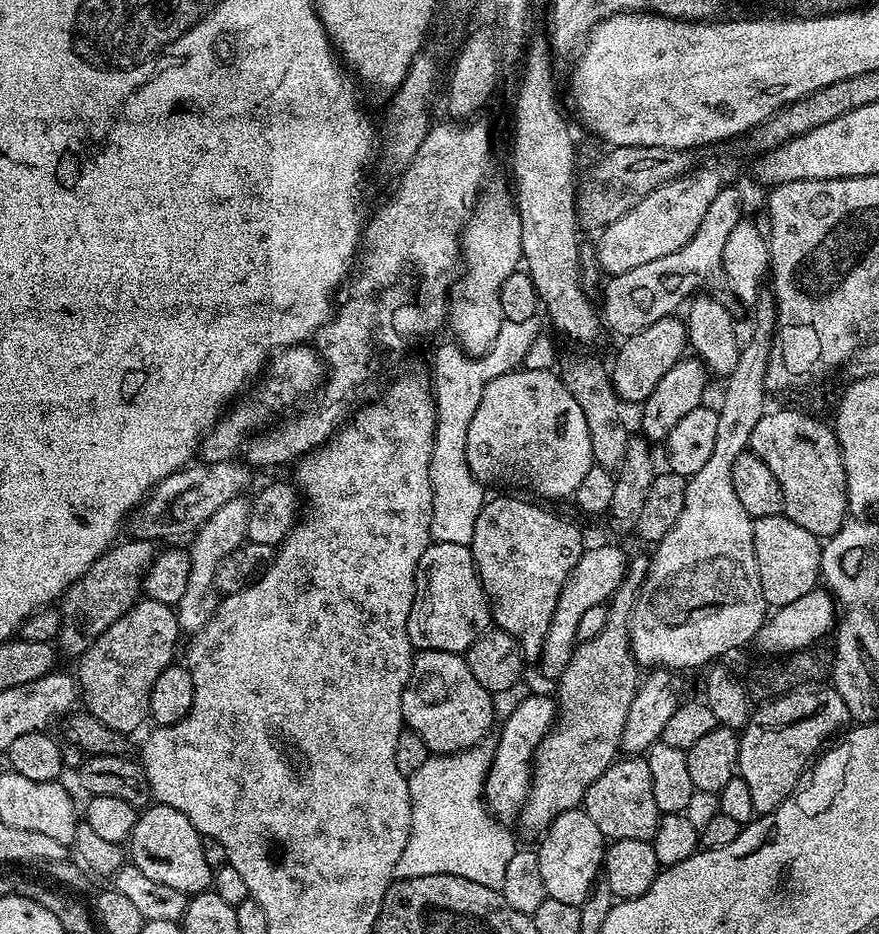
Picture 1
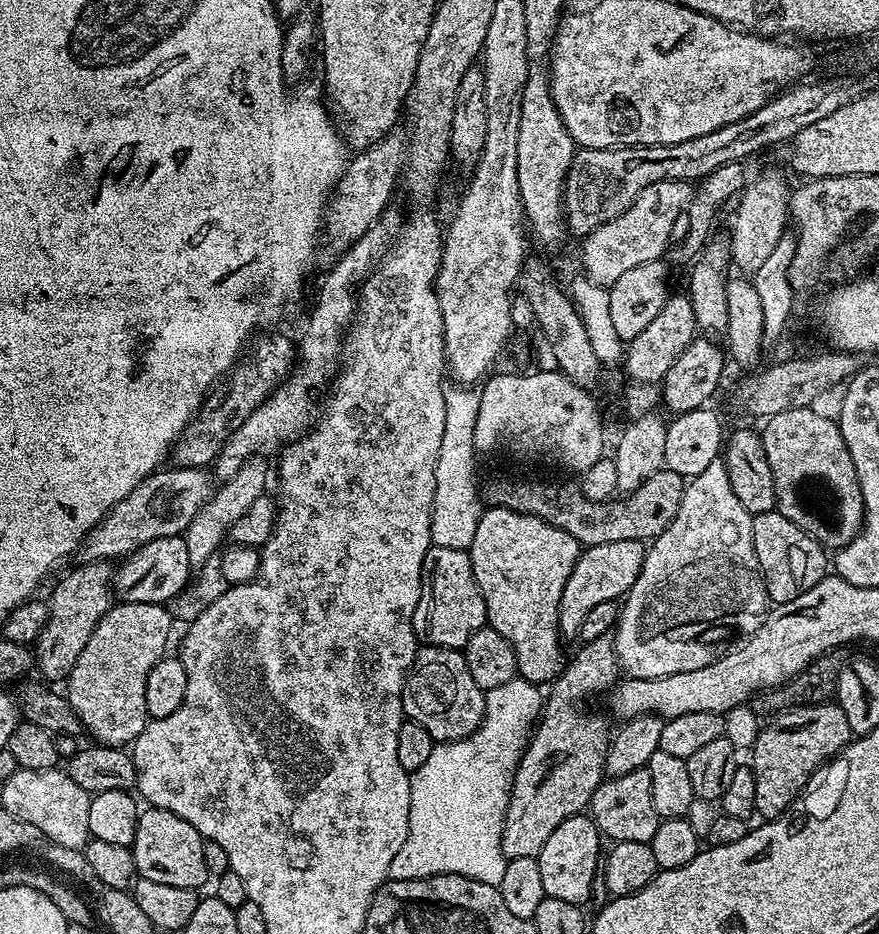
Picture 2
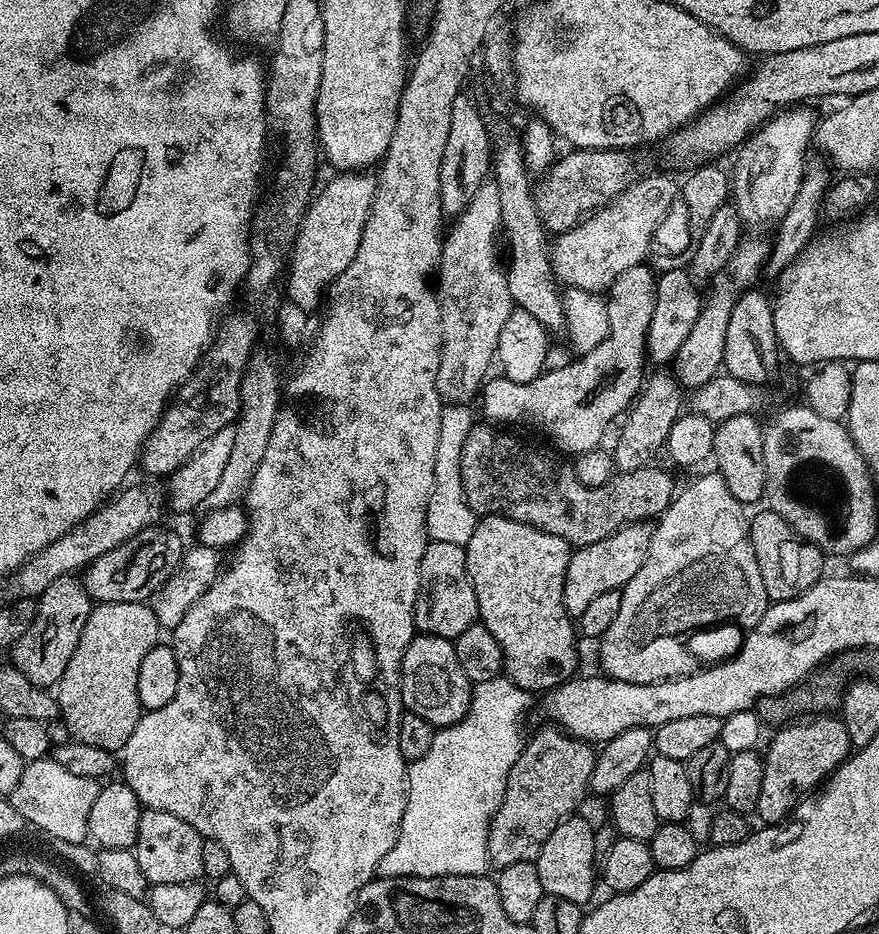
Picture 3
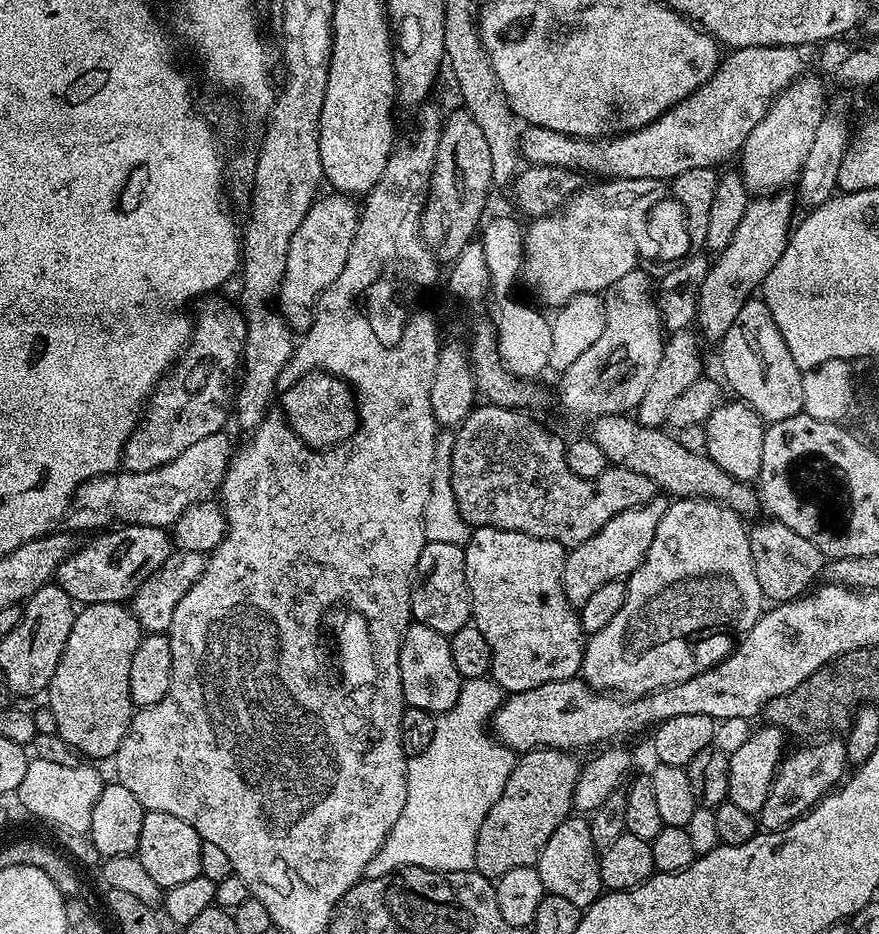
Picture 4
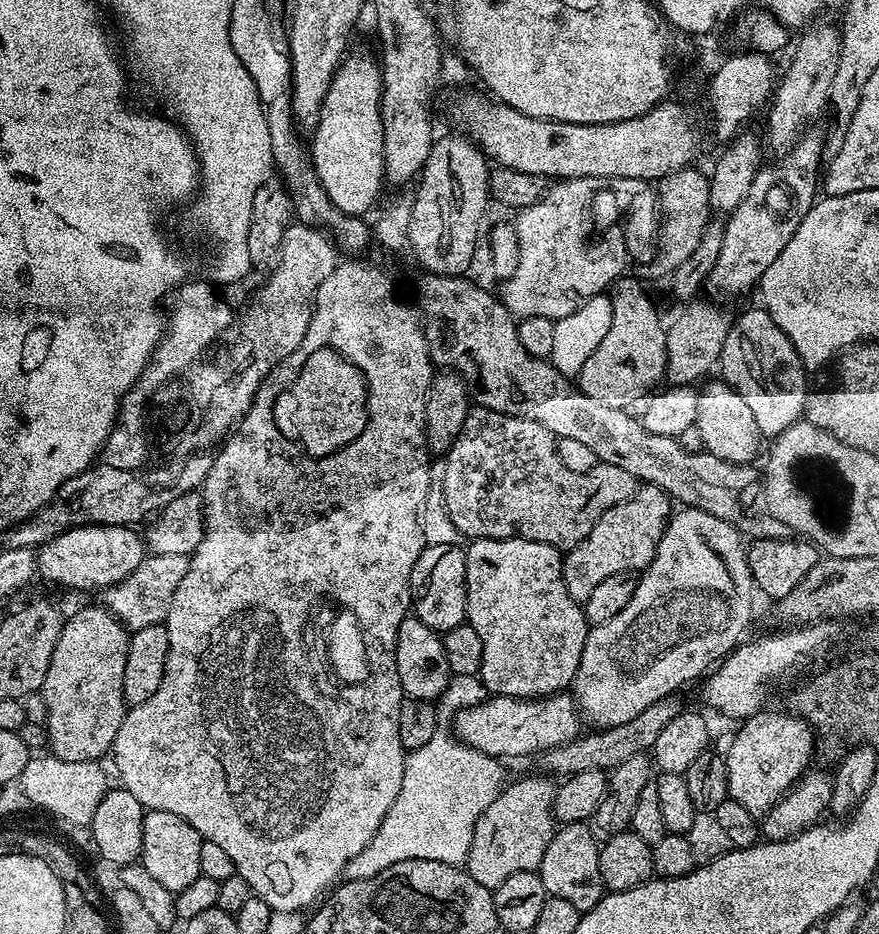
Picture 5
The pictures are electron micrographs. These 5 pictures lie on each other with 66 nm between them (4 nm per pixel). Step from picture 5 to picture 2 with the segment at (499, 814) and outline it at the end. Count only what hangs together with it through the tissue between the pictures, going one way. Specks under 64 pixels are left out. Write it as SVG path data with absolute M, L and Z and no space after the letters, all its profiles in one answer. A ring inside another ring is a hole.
M611 635L593 640L585 640L579 645L576 657L569 659L564 671L551 681L552 693L547 693L542 715L527 741L515 772L511 773L512 787L508 794L508 808L504 811L502 826L502 854L509 860L539 857L542 846L546 846L546 838L562 826L567 816L581 815L591 805L594 790L601 780L605 779L604 759L610 743L610 728L596 712L587 712L584 703L591 696L607 693L616 687L622 676L622 669L616 657L616 642Z

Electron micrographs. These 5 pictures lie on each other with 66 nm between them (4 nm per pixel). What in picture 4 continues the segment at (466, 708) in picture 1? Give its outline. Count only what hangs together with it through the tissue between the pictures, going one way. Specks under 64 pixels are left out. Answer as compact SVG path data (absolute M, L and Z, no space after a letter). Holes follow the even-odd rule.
M415 622L408 625L398 658L402 694L407 707L439 714L450 711L454 706L460 693L462 677L458 674L458 666L454 666L448 641L449 637L438 634L438 630L430 630L430 626Z

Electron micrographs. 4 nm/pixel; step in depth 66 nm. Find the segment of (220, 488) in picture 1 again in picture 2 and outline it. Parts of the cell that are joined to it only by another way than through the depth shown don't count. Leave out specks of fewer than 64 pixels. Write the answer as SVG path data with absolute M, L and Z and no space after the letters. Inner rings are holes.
M172 466L169 469L169 472L157 470L138 482L138 486L134 486L134 490L130 490L122 502L115 504L104 520L98 522L98 526L90 529L88 537L78 549L79 563L89 564L95 560L116 562L146 546L146 542L154 542L154 538L178 536L188 529L198 510L202 510L213 494L213 477L208 477L209 473L203 468Z

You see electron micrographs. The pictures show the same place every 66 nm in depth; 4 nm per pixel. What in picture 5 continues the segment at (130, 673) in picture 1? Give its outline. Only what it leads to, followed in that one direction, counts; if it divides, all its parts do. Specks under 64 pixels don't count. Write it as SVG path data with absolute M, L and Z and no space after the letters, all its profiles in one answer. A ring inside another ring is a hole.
M97 606L97 608L80 608L71 617L70 615L64 621L64 629L58 634L58 646L54 646L54 655L50 657L50 670L46 670L44 687L42 693L46 702L48 711L48 720L46 727L48 729L48 748L51 755L57 756L62 762L86 762L94 760L103 761L112 751L114 738L118 738L118 726L122 726L122 718L126 711L124 703L124 691L122 690L122 674L126 674L126 654L128 653L128 638L130 632L125 628L107 608Z

